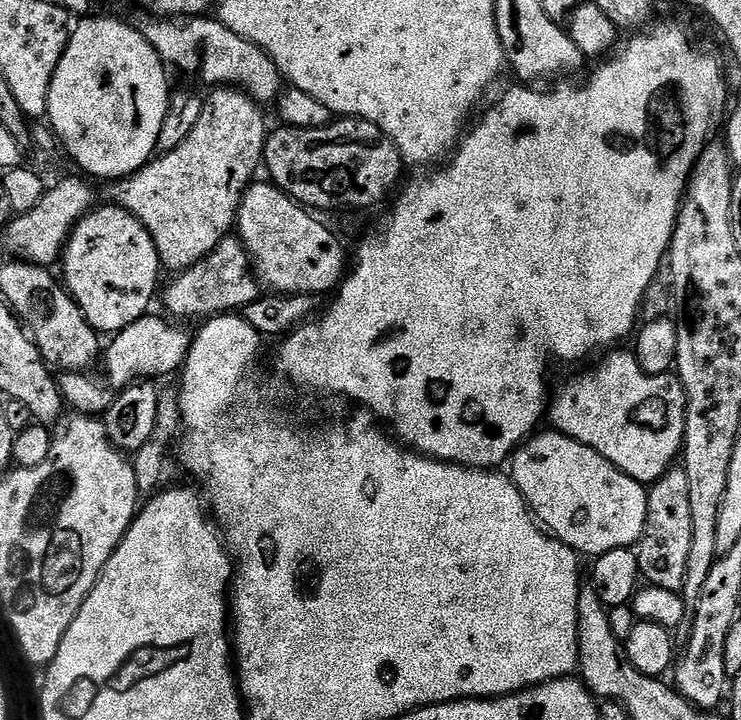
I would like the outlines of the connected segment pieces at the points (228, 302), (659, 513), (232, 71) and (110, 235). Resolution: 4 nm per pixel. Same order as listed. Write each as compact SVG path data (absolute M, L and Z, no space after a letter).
M232 234L225 236L222 242L218 242L218 246L214 246L214 250L210 250L210 254L203 256L194 266L185 272L175 273L171 279L162 288L164 308L169 313L164 312L180 322L196 320L199 316L211 318L236 314L258 300L258 285L252 274L252 266L248 263L248 252L244 249L244 244Z
M673 466L647 489L648 517L634 551L641 577L651 586L683 593L686 562L690 559L690 485L683 467Z
M207 15L152 18L142 31L165 65L177 64L182 71L212 84L208 86L235 86L260 106L268 106L271 100L273 103L282 91L276 64L254 42L234 34L219 19L208 19Z
M97 207L76 223L62 253L62 284L97 334L115 334L149 315L162 273L160 255L146 226L125 208L107 207Z

